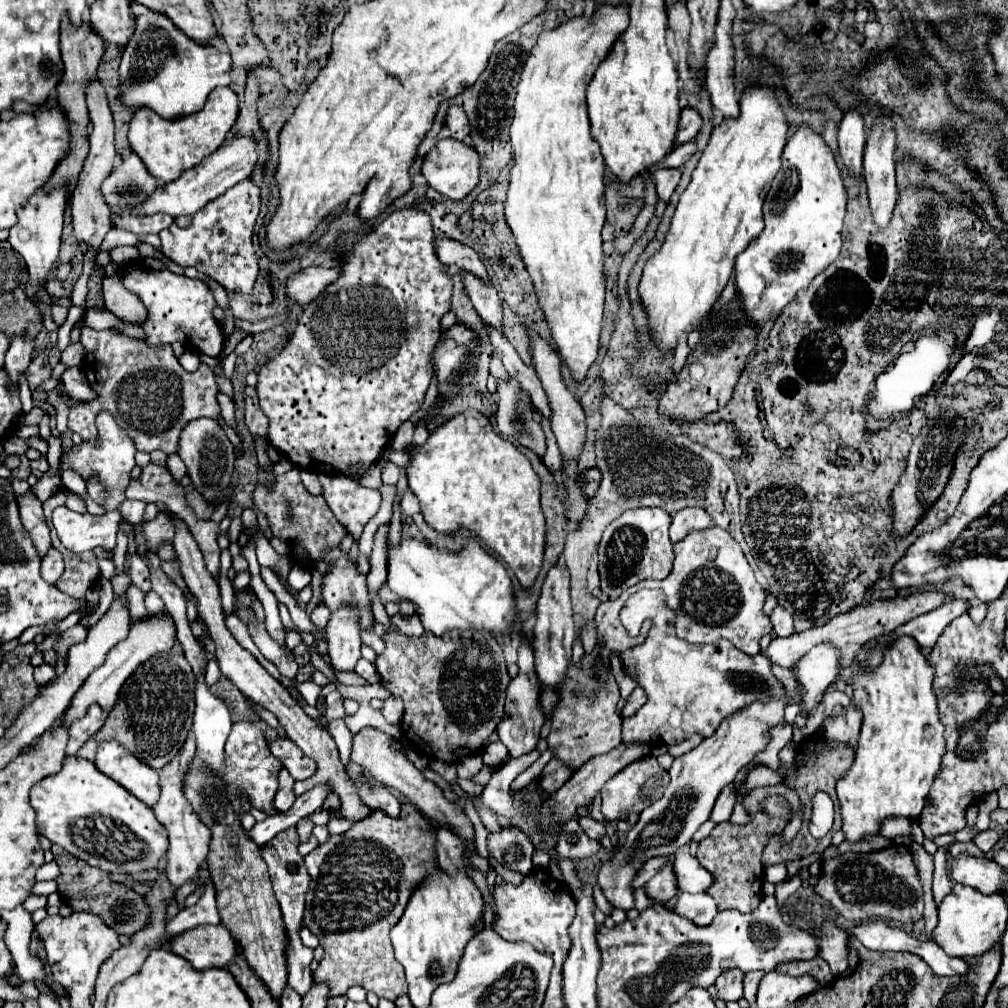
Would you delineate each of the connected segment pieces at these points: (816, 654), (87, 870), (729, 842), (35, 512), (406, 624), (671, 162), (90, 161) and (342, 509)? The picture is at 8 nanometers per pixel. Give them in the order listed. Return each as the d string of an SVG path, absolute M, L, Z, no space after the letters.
M830 644L814 646L802 662L796 664L796 674L800 680L800 694L802 704L806 710L810 710L816 702L820 702L824 690L836 682L840 676L840 664L838 664L838 650Z
M52 844L52 854L54 854L54 860L60 864L60 876L56 878L58 892L62 896L62 902L68 904L74 912L90 912L100 916L106 922L106 926L110 926L120 936L134 936L136 932L150 926L152 910L142 894L138 894L136 890L124 884L112 882L106 872L94 866L88 866L80 858L62 850L58 844Z
M783 783L754 788L748 794L744 794L744 798L742 798L742 805L751 817L750 822L748 824L732 824L732 822L716 824L712 834L698 844L696 858L714 876L714 884L706 890L706 894L710 894L716 900L718 910L736 908L740 912L752 912L758 908L758 904L762 900L762 892L760 892L762 882L764 882L764 878L762 878L764 876L762 852L764 852L768 840L772 838L772 834L781 833L784 828L784 823L776 822L776 819L773 818L766 818L762 814L762 808L760 808L762 800L766 796L774 794L784 797L790 804L793 811L792 818L789 820L791 821L800 808L800 800L794 790Z
M28 490L22 498L18 498L18 508L22 524L30 534L34 548L38 550L40 558L44 558L46 552L52 548L52 540L50 540L50 528L42 514L42 502Z
M398 612L398 614L390 616L390 620L392 620L392 622L398 626L398 630L404 632L406 636L414 636L414 638L424 636L424 628L422 628L422 624L418 622L418 616L416 616L416 614L414 614L410 620L402 620L402 618L400 618L400 612Z
M694 142L680 144L670 154L666 154L666 158L662 160L662 166L664 168L680 168L684 162L690 160L690 156L694 154L694 150L696 150L696 144Z
M94 78L94 82L90 82L90 86L86 88L86 102L88 102L88 112L90 112L90 120L94 124L92 134L88 136L90 140L90 152L88 158L84 160L82 172L78 176L78 186L72 194L72 224L74 224L74 232L76 238L82 242L88 242L90 248L98 248L102 238L106 236L106 232L112 228L110 220L108 220L108 204L104 202L102 196L102 182L112 174L114 170L114 162L116 162L116 152L114 152L114 122L112 122L112 112L108 108L106 102L106 94L104 88L100 86L98 78Z
M318 474L322 496L326 498L334 516L348 530L348 536L358 542L366 522L376 516L382 496L378 490L364 488L352 478L340 474Z

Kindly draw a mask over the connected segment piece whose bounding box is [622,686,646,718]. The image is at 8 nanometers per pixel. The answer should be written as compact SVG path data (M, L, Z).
M636 686L636 688L632 690L632 694L630 694L630 696L626 698L626 702L624 702L622 718L628 718L628 716L636 714L644 702L646 702L646 694L644 694L644 690L642 690L642 688L638 688L638 686Z

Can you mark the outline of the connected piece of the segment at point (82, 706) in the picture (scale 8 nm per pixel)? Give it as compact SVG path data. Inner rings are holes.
M162 610L162 612L156 612L156 614L148 614L146 618L142 620L132 620L130 622L130 634L126 640L118 642L106 656L106 662L96 668L86 680L84 684L80 686L80 690L72 696L72 702L70 706L64 710L64 714L60 716L60 722L64 724L72 724L74 720L78 718L84 718L88 714L88 708L92 704L98 704L104 714L108 714L116 702L118 702L118 692L122 688L122 684L126 682L126 678L140 666L144 664L148 658L154 658L158 654L164 654L164 652L170 652L170 648L174 646L176 642L176 626L174 626L174 620L172 616Z

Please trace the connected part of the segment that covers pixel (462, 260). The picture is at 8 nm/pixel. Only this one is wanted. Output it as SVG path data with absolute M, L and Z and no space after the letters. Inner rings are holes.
M442 240L442 242L438 242L436 254L442 264L446 264L446 266L456 264L460 270L474 274L482 282L488 280L488 272L472 248L460 244L460 242L454 242L454 240Z

